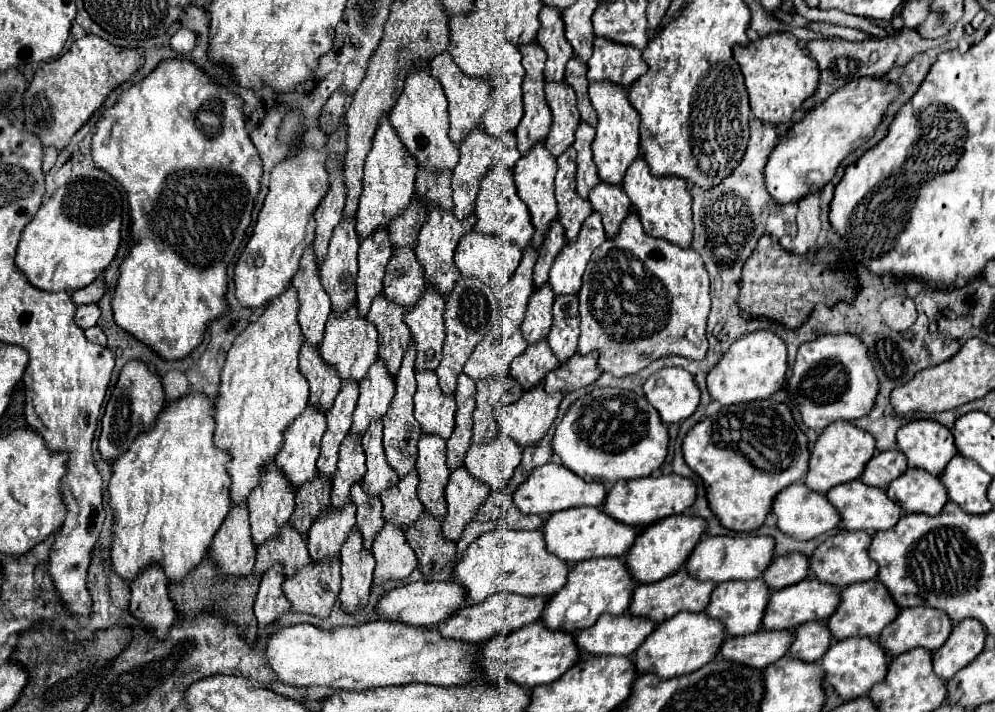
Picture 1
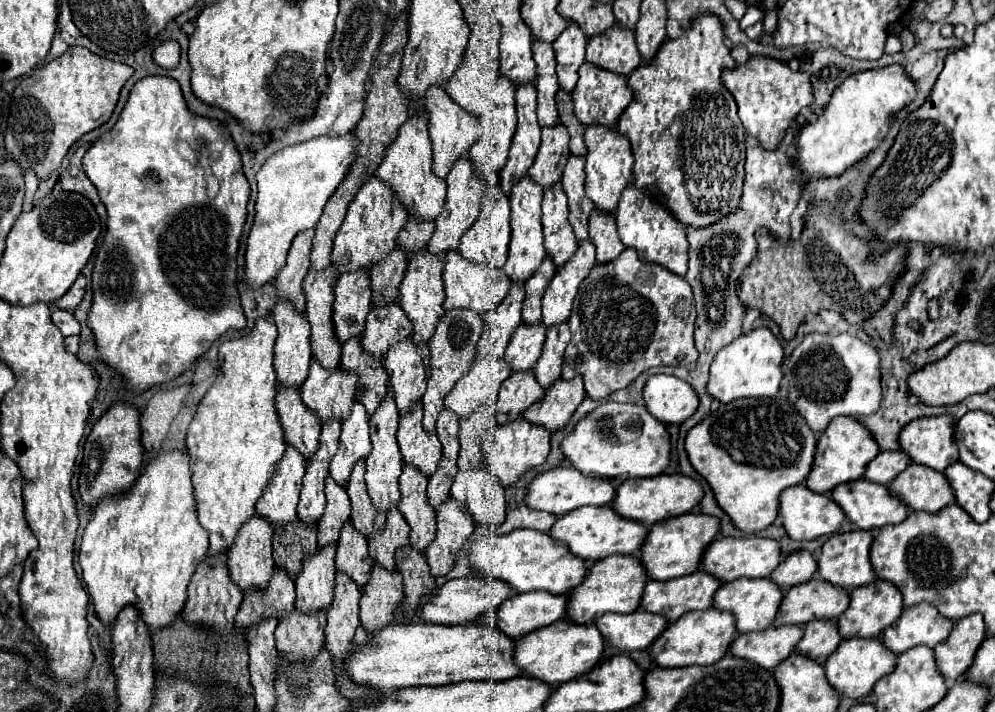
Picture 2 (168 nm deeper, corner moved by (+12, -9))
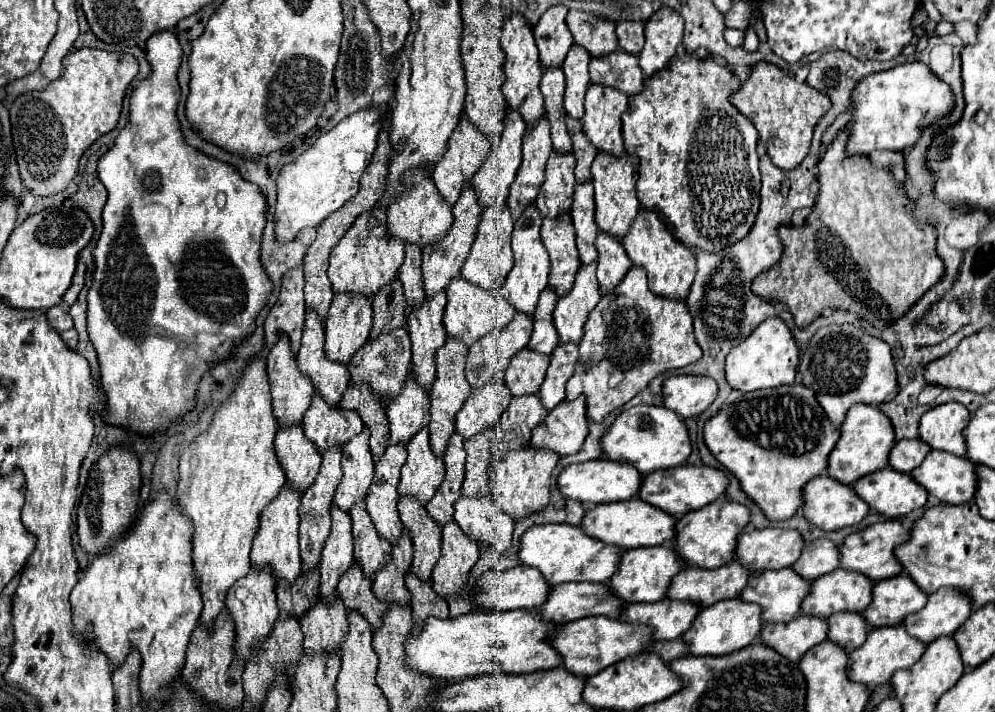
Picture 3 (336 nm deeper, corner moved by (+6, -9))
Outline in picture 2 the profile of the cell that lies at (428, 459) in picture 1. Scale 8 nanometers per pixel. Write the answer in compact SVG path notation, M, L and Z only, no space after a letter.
M406 464L398 486L402 494L398 510L404 514L410 526L410 546L424 552L436 534L436 512L426 498L428 478L420 470Z

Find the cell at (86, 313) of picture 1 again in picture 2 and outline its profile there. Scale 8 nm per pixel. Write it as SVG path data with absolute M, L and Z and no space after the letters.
M52 306L52 322L58 326L58 330L64 336L70 336L70 334L78 334L80 332L80 324L74 318L74 314L72 312L66 312L66 310L60 310L56 306Z

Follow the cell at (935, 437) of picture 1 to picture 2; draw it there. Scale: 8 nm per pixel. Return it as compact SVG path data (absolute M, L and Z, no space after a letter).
M948 414L912 420L900 434L902 450L914 464L926 464L934 470L946 470L958 460L954 418Z

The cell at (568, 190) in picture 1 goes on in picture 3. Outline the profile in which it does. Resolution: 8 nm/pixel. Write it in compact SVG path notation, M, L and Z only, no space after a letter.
M566 212L566 216L562 216L562 220L542 218L540 238L542 238L542 242L550 254L550 262L552 262L548 284L556 290L558 296L564 296L574 284L576 270L582 266L582 262L578 260L570 214Z

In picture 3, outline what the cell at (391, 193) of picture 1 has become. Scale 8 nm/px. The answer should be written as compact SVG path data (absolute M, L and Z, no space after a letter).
M370 208L362 212L342 240L332 248L328 278L334 292L354 292L372 296L396 278L396 272L404 260L404 242L390 236L386 228L386 208Z

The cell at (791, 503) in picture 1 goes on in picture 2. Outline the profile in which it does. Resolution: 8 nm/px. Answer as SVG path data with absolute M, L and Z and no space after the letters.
M804 484L800 486L790 486L788 490L784 490L780 494L780 518L782 518L782 526L786 528L788 536L792 540L814 540L818 536L824 534L834 534L838 532L838 528L844 522L844 512L842 508L832 500L830 494L818 494L810 488L804 488Z

